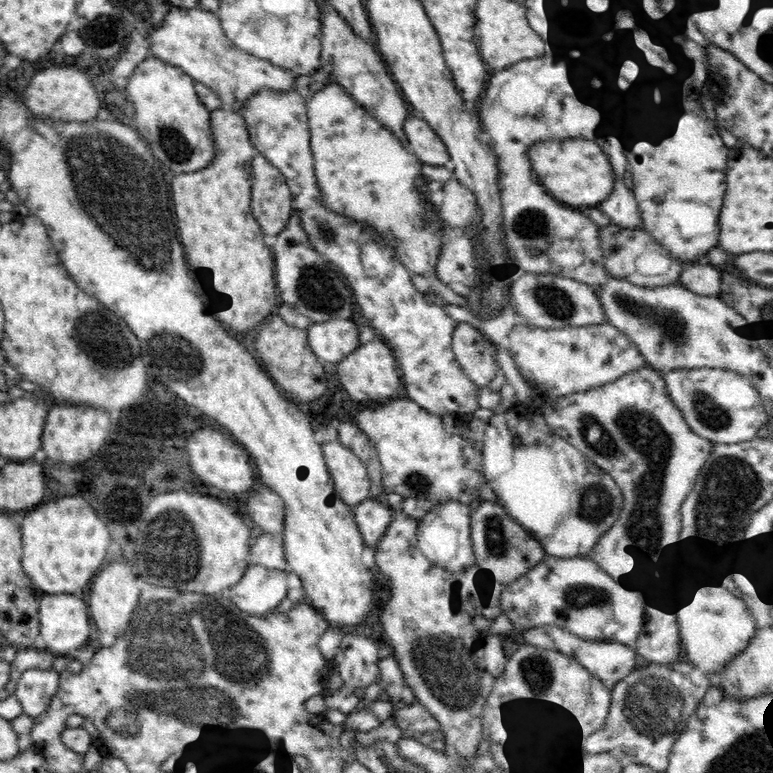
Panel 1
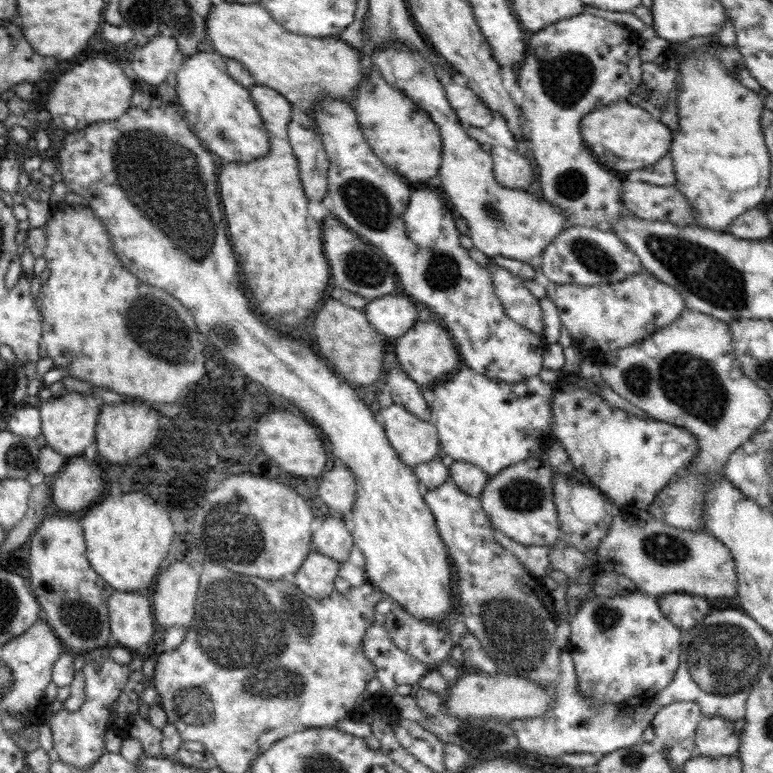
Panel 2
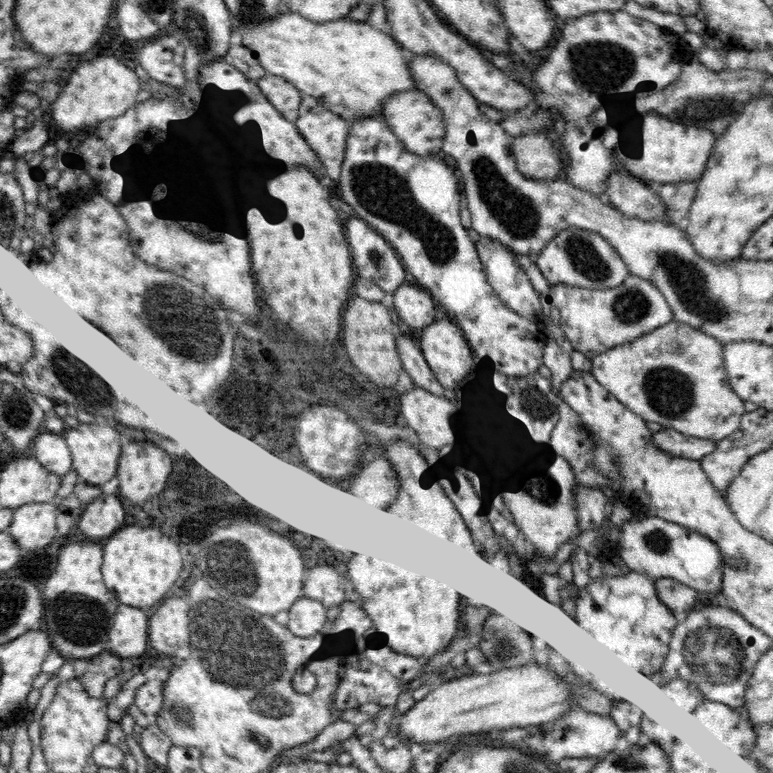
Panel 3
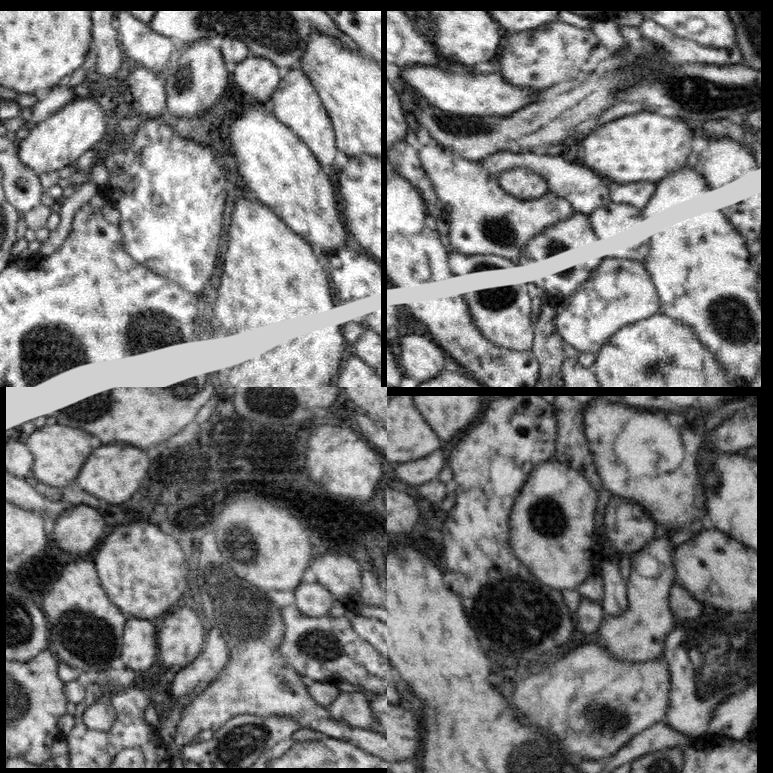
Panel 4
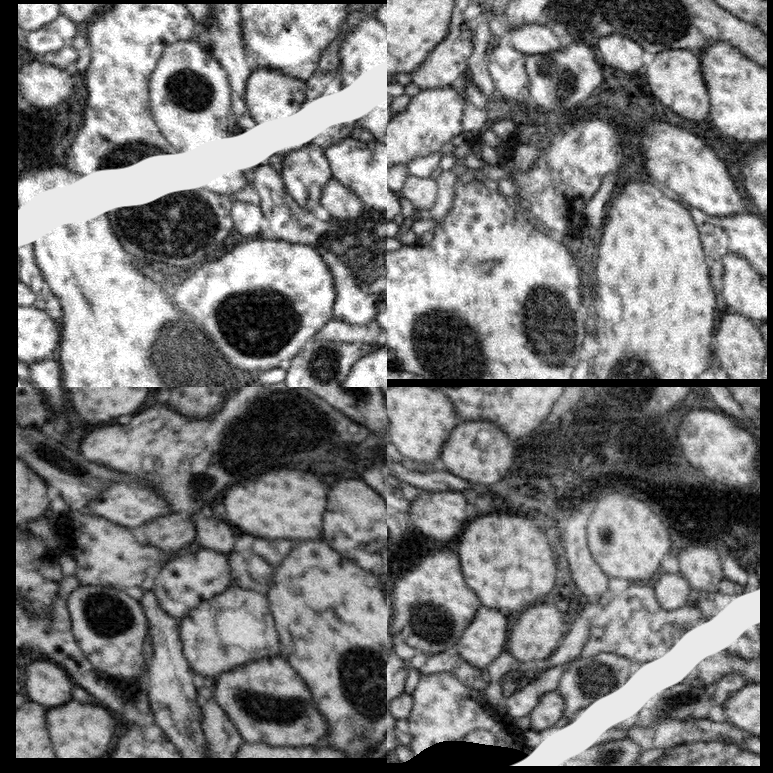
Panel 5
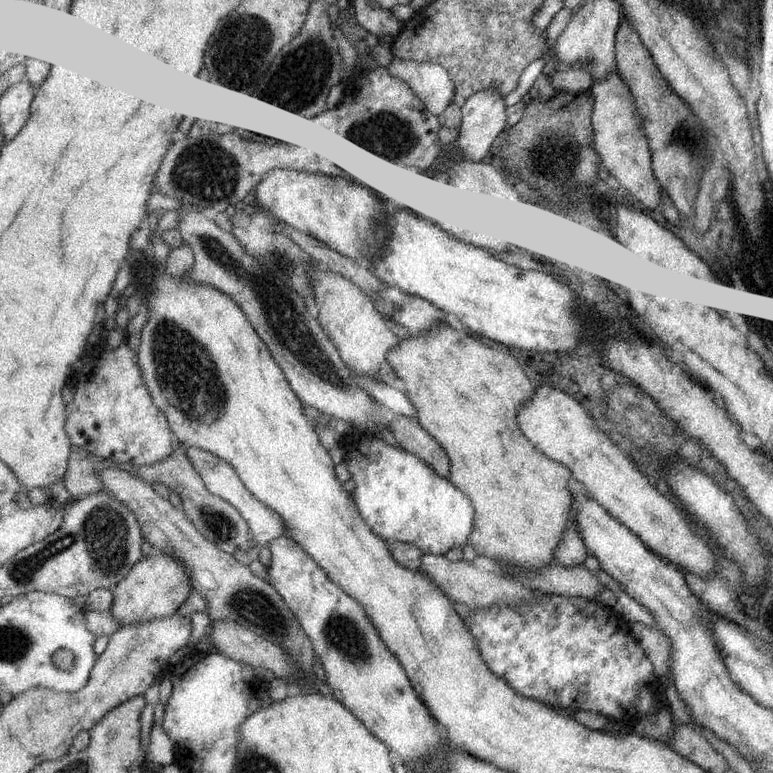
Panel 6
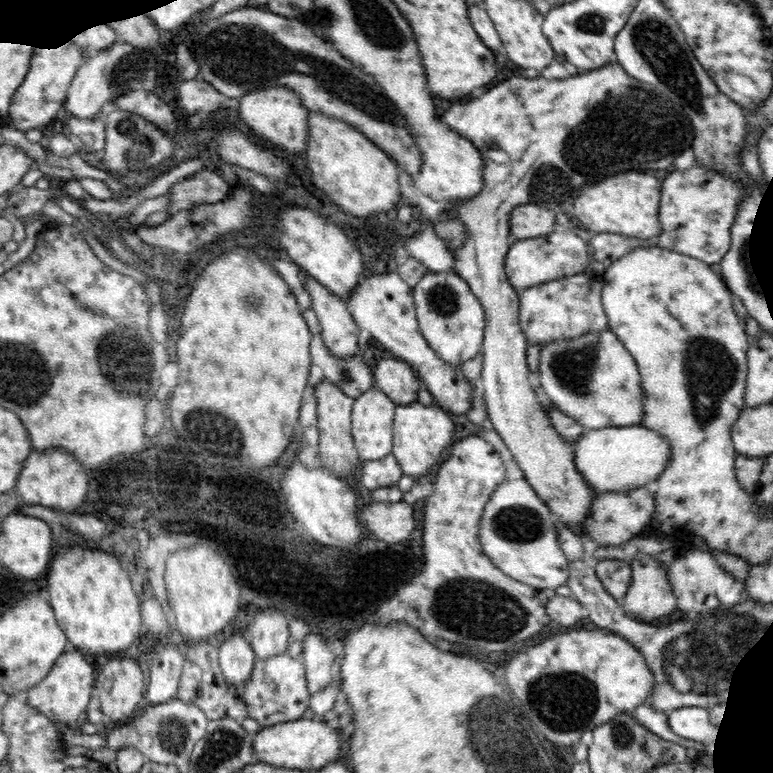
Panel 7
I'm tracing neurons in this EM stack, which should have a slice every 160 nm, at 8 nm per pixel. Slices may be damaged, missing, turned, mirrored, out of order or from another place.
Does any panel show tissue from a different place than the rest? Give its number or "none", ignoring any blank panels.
6

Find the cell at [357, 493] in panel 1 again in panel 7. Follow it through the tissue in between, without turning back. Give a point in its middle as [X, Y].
[373, 414]

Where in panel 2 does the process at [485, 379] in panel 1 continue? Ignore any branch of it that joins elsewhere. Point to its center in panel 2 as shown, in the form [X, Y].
[521, 306]

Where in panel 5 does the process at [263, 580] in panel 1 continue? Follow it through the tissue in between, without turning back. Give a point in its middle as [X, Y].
[673, 591]

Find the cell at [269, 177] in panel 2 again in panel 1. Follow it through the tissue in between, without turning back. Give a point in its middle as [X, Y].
[222, 240]

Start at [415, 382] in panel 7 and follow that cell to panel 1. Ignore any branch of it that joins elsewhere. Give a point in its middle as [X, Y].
[333, 340]

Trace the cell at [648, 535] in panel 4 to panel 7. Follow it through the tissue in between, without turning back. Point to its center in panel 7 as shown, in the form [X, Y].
[619, 517]

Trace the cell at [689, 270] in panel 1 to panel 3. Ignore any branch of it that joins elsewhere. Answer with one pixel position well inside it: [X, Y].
[772, 239]

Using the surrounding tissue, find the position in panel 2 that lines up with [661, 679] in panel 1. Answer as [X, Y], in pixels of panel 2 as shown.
[730, 631]

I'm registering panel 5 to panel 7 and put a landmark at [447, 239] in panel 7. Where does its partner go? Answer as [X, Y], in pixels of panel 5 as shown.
[100, 557]

